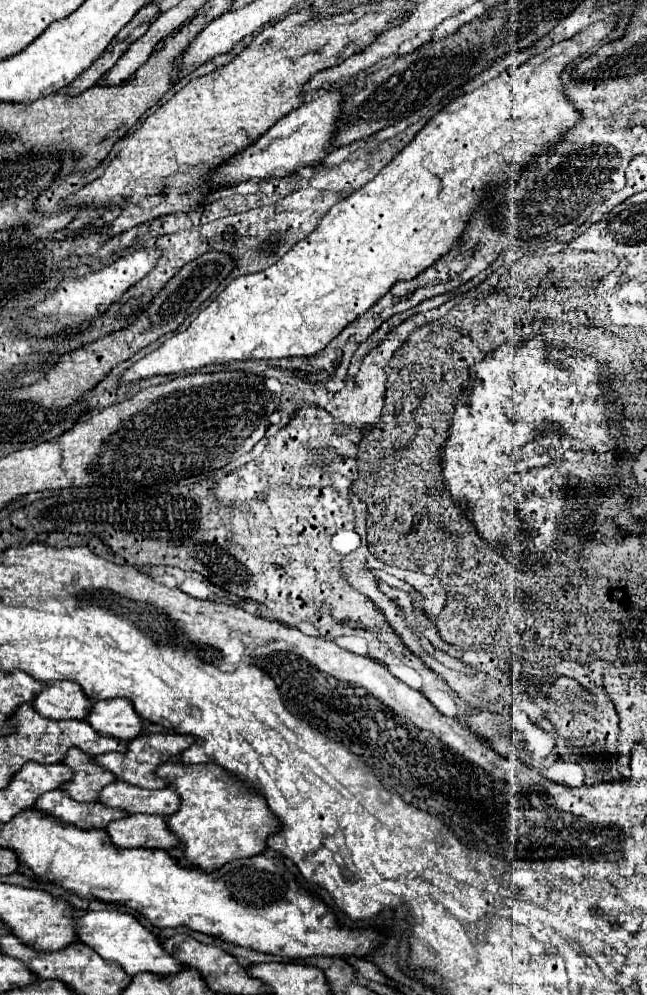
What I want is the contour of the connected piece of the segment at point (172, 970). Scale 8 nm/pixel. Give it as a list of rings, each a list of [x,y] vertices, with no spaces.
[[[104,910],[104,912],[80,912],[76,916],[76,932],[80,942],[96,950],[104,960],[118,962],[130,976],[140,972],[152,972],[158,976],[172,976],[184,970],[184,964],[174,960],[162,946],[162,942],[146,928],[138,918],[128,912]]]

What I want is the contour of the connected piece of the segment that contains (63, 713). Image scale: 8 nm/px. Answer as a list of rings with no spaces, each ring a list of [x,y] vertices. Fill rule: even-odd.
[[[54,682],[48,684],[42,694],[32,702],[38,714],[54,720],[84,720],[94,702],[82,692],[76,682]]]

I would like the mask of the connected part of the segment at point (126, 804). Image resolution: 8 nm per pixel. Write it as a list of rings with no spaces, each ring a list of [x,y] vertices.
[[[116,782],[112,786],[106,786],[100,792],[100,802],[112,808],[120,808],[128,814],[160,814],[170,816],[178,812],[180,800],[176,792],[170,788],[164,790],[144,790],[138,786],[130,786],[126,782]]]

